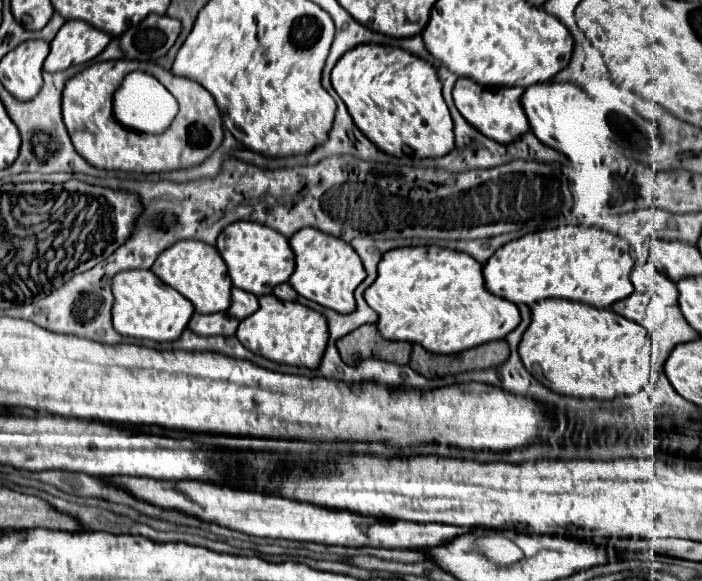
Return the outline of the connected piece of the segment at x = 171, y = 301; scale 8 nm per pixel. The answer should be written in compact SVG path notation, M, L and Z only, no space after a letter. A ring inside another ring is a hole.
M124 270L116 274L112 278L112 294L112 322L122 336L154 342L172 342L178 340L194 314L194 306L178 290L160 282L152 270Z

